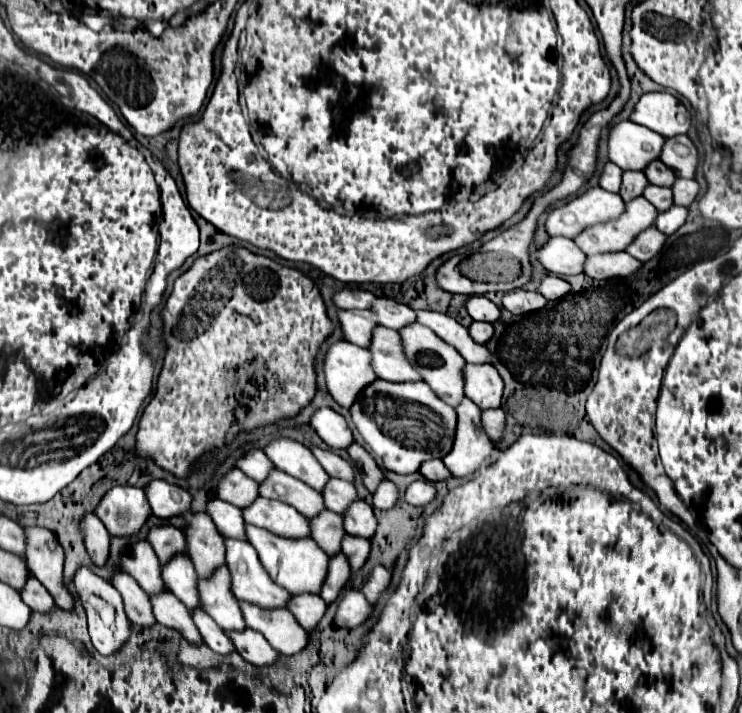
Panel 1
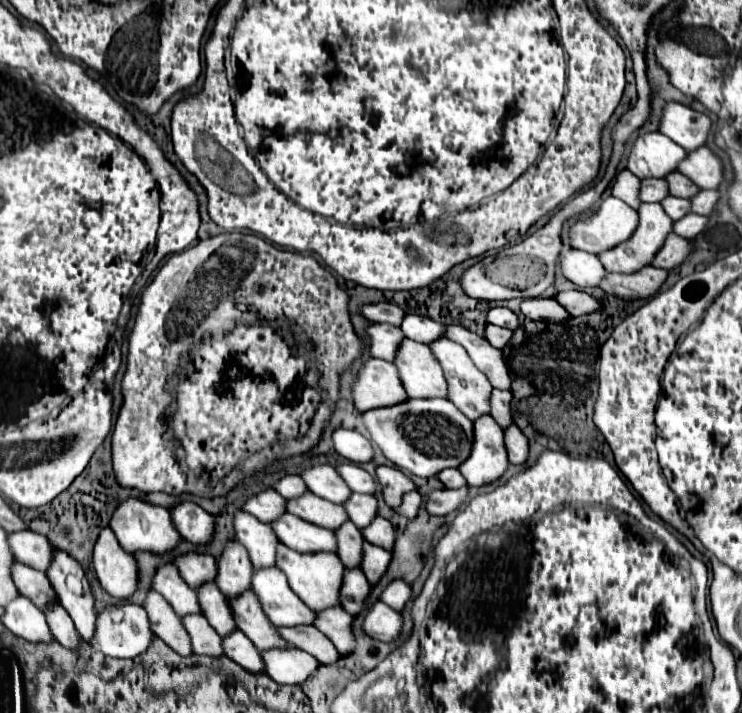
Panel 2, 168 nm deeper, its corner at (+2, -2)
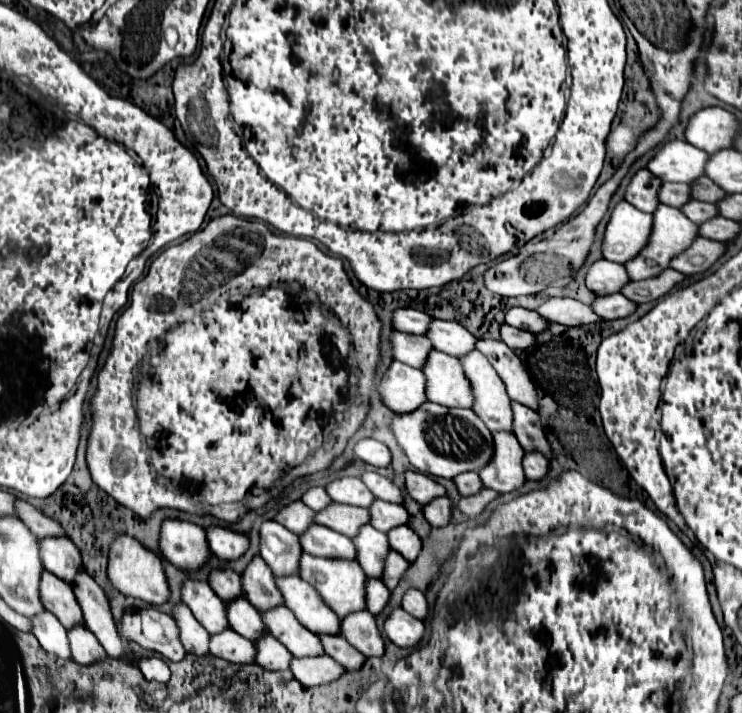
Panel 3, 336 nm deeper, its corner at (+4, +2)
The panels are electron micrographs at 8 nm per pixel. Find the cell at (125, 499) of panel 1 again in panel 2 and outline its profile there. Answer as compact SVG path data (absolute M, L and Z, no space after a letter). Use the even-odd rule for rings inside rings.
M136 497L124 499L118 505L118 509L114 509L108 527L114 531L116 539L120 541L120 547L128 553L134 553L134 551L166 553L180 541L180 535L172 525L170 513L164 507L158 507L154 503L148 503L148 501L142 501L142 499L136 499Z

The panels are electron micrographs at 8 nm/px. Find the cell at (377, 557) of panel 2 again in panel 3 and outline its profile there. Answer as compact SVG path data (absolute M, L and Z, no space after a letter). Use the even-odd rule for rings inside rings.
M390 551L388 559L386 559L386 569L384 569L384 583L388 585L388 589L396 589L400 583L400 577L404 575L404 569L408 569L410 561L406 561L400 553Z

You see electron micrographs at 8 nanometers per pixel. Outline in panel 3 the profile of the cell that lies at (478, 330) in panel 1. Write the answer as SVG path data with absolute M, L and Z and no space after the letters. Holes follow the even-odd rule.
M502 325L500 335L502 335L502 341L510 349L528 349L528 347L532 347L536 343L534 333L522 331L522 329L516 329L516 327L510 327L510 325Z

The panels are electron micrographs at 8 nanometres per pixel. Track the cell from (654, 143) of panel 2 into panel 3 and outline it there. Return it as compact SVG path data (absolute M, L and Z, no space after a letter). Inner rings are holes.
M674 139L666 141L654 159L650 159L648 169L670 183L690 183L704 175L704 165L708 163L708 153L696 149L688 141Z

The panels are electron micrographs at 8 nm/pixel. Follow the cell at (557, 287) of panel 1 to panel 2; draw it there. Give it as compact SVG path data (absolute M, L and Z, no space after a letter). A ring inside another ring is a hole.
M574 289L574 291L560 291L554 295L556 301L560 301L560 305L570 313L570 315L586 315L592 313L594 309L600 307L600 301L590 297L588 293Z

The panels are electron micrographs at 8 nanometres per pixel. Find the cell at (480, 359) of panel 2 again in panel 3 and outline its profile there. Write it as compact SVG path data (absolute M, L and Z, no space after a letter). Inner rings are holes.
M480 339L476 349L490 359L492 367L502 377L510 399L536 409L536 387L532 385L532 379L516 353L506 343L494 339Z

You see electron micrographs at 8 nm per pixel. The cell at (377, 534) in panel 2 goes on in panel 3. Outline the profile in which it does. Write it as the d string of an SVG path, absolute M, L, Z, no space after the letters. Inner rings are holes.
M406 525L402 527L394 527L388 533L388 541L392 545L392 549L396 549L400 555L404 555L408 561L416 559L416 553L420 553L420 537Z

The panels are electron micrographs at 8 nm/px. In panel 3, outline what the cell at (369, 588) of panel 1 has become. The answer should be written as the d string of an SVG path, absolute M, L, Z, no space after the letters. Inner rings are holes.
M410 589L404 599L402 599L402 609L408 611L416 619L426 619L428 617L428 601L422 591Z

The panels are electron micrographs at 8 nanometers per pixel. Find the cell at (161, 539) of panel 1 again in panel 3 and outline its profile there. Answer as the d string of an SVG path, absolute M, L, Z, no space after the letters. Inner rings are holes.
M214 571L210 575L210 587L224 601L234 601L236 597L244 597L244 589L240 589L240 575L234 571Z

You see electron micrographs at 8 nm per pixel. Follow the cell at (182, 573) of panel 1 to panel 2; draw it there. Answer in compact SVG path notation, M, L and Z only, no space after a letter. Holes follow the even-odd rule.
M216 583L200 585L196 589L196 595L198 595L198 605L202 609L202 615L210 621L210 625L214 627L214 631L218 635L224 637L226 633L230 633L230 631L236 629L232 611L226 605L226 597L220 593L220 589L216 587Z

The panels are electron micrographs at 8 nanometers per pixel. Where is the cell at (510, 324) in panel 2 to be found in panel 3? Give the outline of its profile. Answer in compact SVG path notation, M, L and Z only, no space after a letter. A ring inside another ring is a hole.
M514 307L506 313L506 323L530 333L542 333L544 329L548 329L550 323L546 323L544 319L540 319L540 315L536 311L528 311L522 307Z

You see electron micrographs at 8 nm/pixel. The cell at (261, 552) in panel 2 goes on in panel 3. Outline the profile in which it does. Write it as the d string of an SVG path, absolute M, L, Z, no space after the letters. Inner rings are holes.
M266 521L260 527L260 557L268 563L276 577L296 575L300 565L300 537L276 521Z

